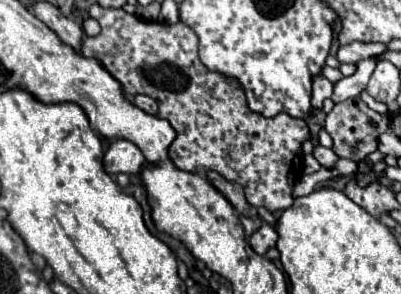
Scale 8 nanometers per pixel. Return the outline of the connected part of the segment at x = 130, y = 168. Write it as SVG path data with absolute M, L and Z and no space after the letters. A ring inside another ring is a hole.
M115 140L103 158L107 174L139 174L143 164L145 158L141 150L129 140Z

